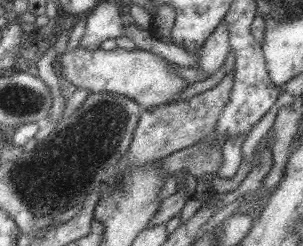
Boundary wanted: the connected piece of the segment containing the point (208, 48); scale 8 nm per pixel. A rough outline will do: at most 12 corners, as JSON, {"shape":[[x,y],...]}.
{"shape":[[221,21],[203,42],[199,69],[213,75],[229,53]]}

